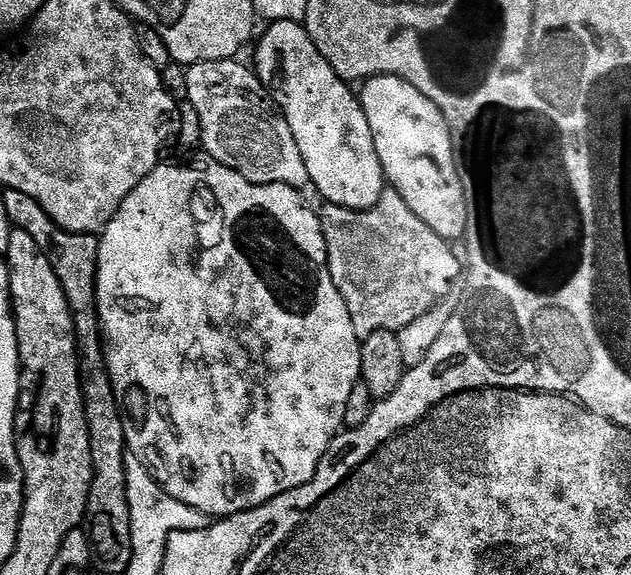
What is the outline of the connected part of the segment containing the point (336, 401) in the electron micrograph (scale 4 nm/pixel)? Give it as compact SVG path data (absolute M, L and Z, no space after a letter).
M206 156L191 158L184 166L160 164L153 168L153 172L149 172L149 176L145 176L145 180L141 180L141 184L137 184L137 188L133 188L133 192L129 192L129 196L125 196L125 200L121 204L121 208L117 208L113 220L109 220L103 233L98 235L99 255L97 256L97 276L95 277L95 309L99 316L99 329L103 344L103 358L107 362L107 374L111 378L111 383L119 388L116 389L115 398L119 402L119 412L123 416L123 431L127 437L127 450L134 457L147 458L147 462L151 462L151 466L155 466L155 471L151 474L163 485L163 490L169 492L169 496L181 500L181 504L189 504L189 508L197 508L197 512L208 515L215 520L228 518L234 514L244 515L248 512L258 511L259 507L269 500L273 500L293 488L301 488L309 480L313 480L319 462L331 447L331 441L334 440L336 434L344 429L345 404L349 404L349 396L355 385L361 380L359 377L361 372L361 340L353 328L349 308L345 304L341 292L337 292L337 284L333 284L333 276L329 272L329 264L327 263L327 245L319 223L319 215L314 209L311 211L303 203L303 198L299 194L302 193L296 187L285 184L269 184L268 186L253 184L242 178L237 172L225 168L225 164Z

